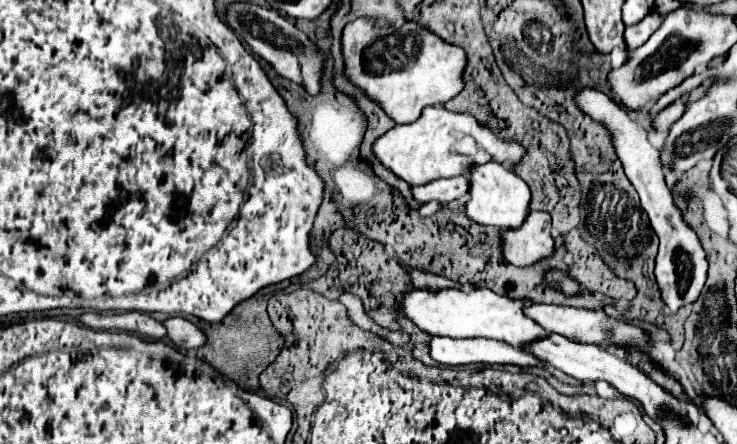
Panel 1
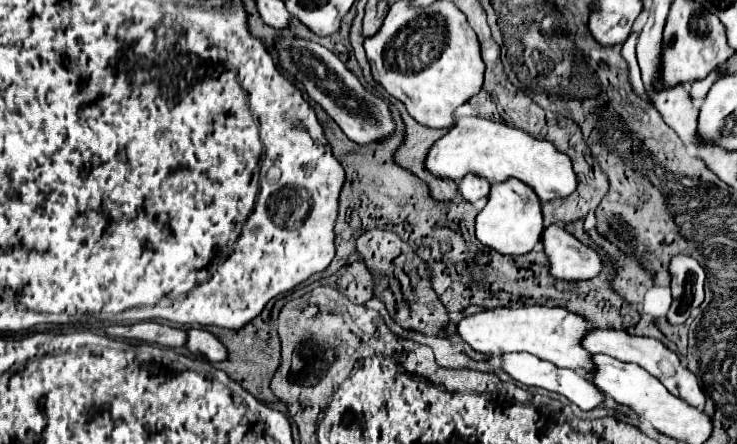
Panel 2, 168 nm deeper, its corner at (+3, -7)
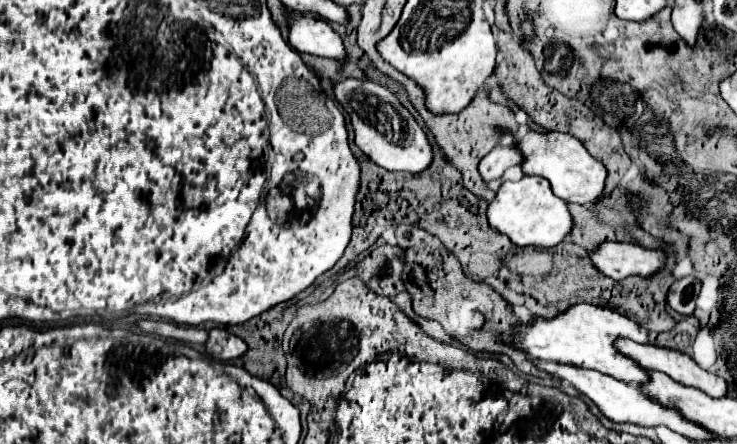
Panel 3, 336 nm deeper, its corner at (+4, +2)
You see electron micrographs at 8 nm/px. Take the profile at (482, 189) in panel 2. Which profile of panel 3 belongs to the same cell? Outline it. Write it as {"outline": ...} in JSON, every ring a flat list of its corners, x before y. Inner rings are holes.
{"outline":[[506,142,506,144,496,146,490,154,486,154,486,156,480,160,478,170,480,170,482,178,484,178,486,182,490,182,490,180,502,178,504,170,510,168,510,166,514,166,514,164,520,164,520,160,522,160,522,152,518,150,518,146]]}

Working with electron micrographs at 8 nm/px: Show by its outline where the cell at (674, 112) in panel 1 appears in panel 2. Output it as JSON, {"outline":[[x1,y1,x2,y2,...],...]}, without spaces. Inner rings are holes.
{"outline":[[709,73,705,79,695,81,695,83,691,85,691,99,703,99,703,97,707,95,707,91,711,89,713,81,717,81,719,77,721,77,719,73]]}

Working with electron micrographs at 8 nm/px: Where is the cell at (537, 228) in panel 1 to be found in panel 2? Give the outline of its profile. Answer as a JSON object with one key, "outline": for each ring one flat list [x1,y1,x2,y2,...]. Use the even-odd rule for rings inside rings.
{"outline":[[561,225,545,227,541,245,549,275,555,279,591,279,601,271,601,257,591,247,579,243]]}

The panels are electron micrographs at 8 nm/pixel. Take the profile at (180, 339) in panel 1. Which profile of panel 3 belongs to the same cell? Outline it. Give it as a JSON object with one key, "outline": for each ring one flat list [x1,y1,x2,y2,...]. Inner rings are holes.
{"outline":[[214,328,210,330,210,338,206,342,206,352,210,356,214,356,214,360,236,360,240,356,244,356,248,350,246,342,226,330]]}

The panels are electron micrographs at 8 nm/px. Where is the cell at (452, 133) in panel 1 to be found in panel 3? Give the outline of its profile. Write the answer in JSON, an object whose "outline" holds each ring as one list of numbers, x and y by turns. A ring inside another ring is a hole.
{"outline":[[528,132,524,138,518,140,518,148,524,154,524,174,536,174,550,182,552,192,570,204,580,204,586,208,594,208,604,198,604,184,606,184,606,166,598,162,578,138,564,134,564,132]]}

